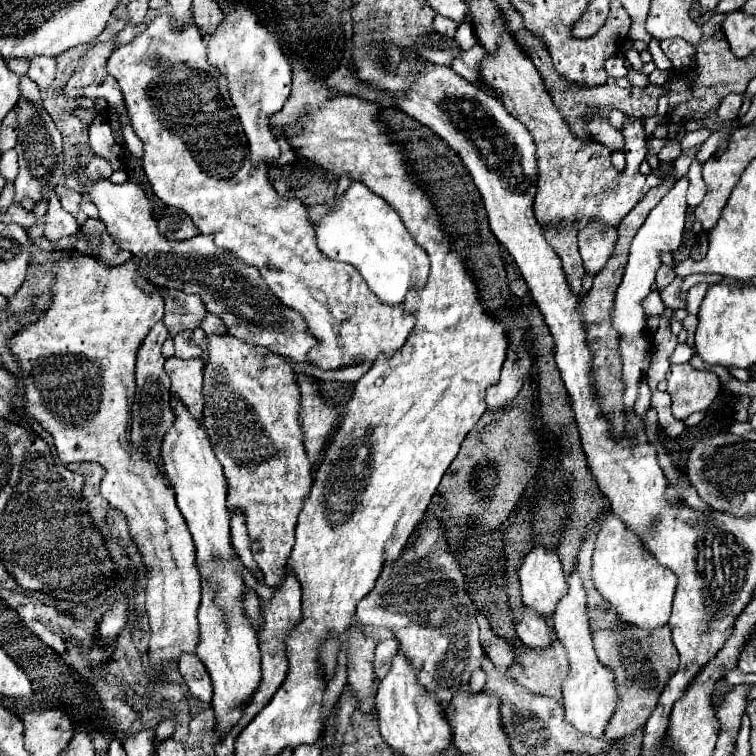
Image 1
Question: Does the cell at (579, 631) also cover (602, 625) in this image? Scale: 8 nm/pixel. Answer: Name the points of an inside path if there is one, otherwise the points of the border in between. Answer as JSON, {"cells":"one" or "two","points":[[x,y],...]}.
{"cells":"two","points":[[579,575],[586,591],[589,623],[593,630],[593,643],[597,657],[600,662],[603,662],[605,667],[613,671],[615,679]]}

